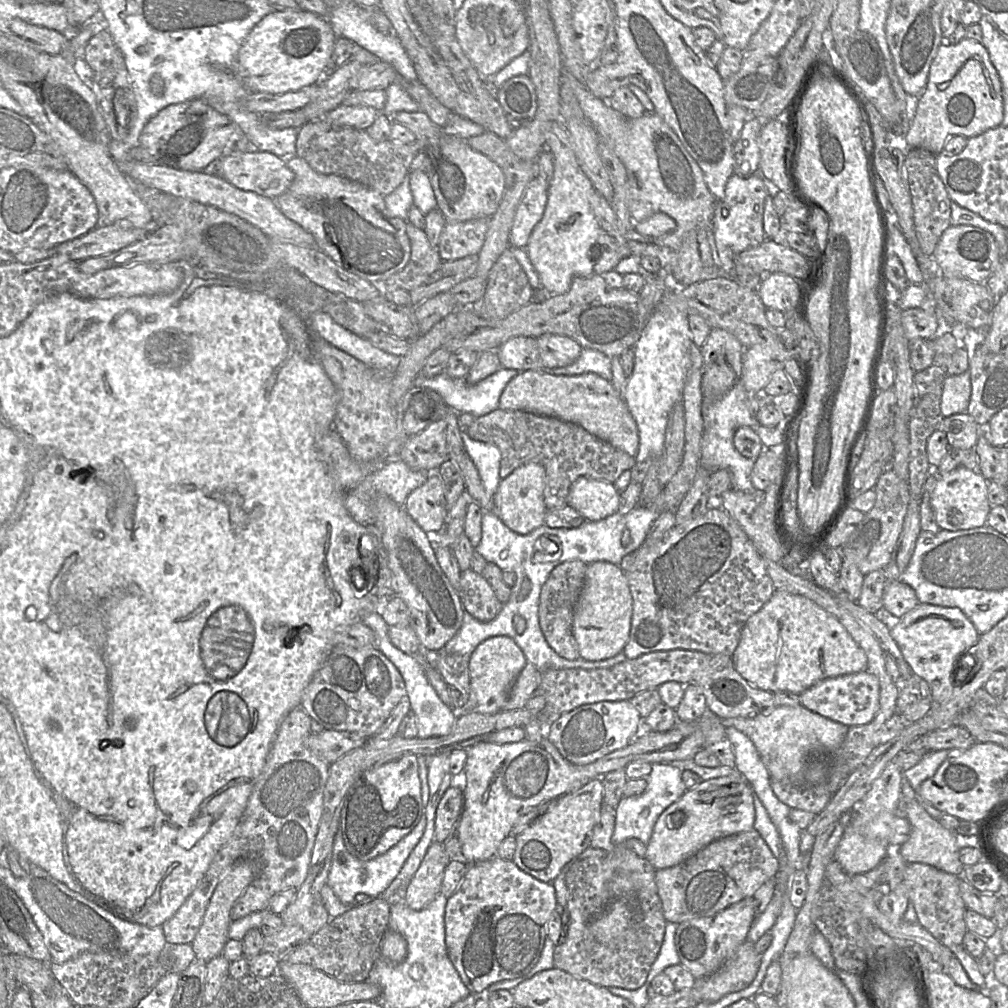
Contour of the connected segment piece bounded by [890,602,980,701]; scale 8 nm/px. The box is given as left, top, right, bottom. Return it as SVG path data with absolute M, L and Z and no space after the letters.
M920 602L901 618L892 621L890 634L914 674L931 686L934 701L943 701L950 696L956 683L953 673L958 659L968 653L967 650L980 636L972 622L958 607L942 607Z

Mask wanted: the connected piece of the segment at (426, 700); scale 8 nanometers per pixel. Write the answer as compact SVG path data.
M379 612L364 614L362 622L374 632L375 646L395 665L404 679L407 696L411 705L410 710L415 715L417 727L416 737L427 739L448 735L452 731L459 714L440 699L426 677L424 666L418 660L404 653L391 643L388 636L388 625Z

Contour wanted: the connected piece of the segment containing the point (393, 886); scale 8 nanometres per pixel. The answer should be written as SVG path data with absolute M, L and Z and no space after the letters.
M425 817L427 819L427 825L422 838L409 855L399 874L379 898L388 900L396 892L405 902L406 890L429 847L434 842L435 821L429 821L429 817Z

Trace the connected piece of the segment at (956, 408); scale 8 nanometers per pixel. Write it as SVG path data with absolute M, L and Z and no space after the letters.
M970 371L946 376L943 382L941 412L944 417L967 412L971 396Z

